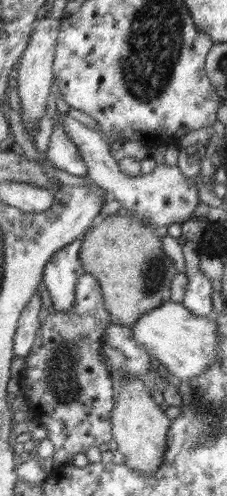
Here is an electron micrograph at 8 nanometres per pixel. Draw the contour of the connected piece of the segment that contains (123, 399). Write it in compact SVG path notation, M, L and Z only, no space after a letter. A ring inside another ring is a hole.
M140 380L119 382L116 390L112 410L112 439L116 441L118 451L124 455L124 465L140 471L142 475L153 475L164 464L172 420L156 405Z

